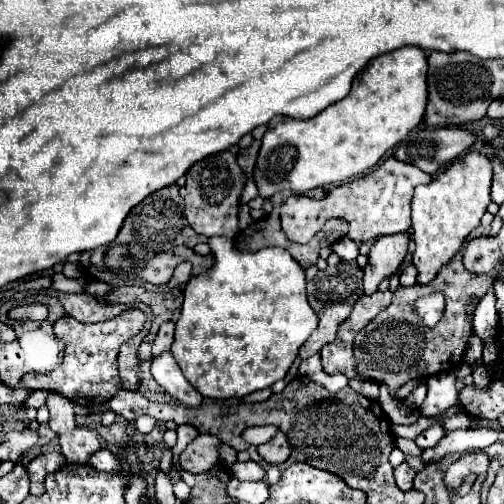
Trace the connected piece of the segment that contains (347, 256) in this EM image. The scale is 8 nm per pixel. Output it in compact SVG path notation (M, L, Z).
M344 236L342 240L338 240L334 246L332 246L332 250L342 258L342 260L356 260L356 256L358 256L358 246L348 238L348 236Z

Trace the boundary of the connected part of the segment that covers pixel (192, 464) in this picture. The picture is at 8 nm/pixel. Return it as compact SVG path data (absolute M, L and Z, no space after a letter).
M210 434L196 436L180 454L180 466L190 474L204 474L218 462L216 446L220 440Z

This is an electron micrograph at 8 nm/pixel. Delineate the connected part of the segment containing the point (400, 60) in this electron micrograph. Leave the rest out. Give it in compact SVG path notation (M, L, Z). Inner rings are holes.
M404 46L374 58L354 78L350 94L344 100L330 104L314 118L296 120L286 116L274 116L274 120L268 124L268 130L262 138L262 148L254 168L254 180L260 196L270 198L278 190L286 190L286 182L288 188L294 192L308 192L318 186L348 182L358 174L364 174L366 170L374 168L388 150L396 148L424 120L426 104L428 104L426 74L428 74L426 52L418 46Z

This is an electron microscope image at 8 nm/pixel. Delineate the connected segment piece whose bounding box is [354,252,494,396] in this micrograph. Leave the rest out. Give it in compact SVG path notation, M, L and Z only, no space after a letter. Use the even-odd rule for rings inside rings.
M460 252L440 268L438 276L428 284L414 284L414 286L400 286L394 292L392 304L384 308L354 340L354 356L356 366L362 370L362 374L372 376L372 380L390 386L392 396L394 392L410 382L424 376L440 374L440 372L452 372L464 358L468 336L470 336L470 324L464 316L464 308L468 304L468 296L482 298L486 290L494 284L492 274L472 274L462 266ZM432 292L444 292L446 296L446 310L442 314L442 320L436 328L424 328L416 316L412 316L414 300L420 296L432 294Z

